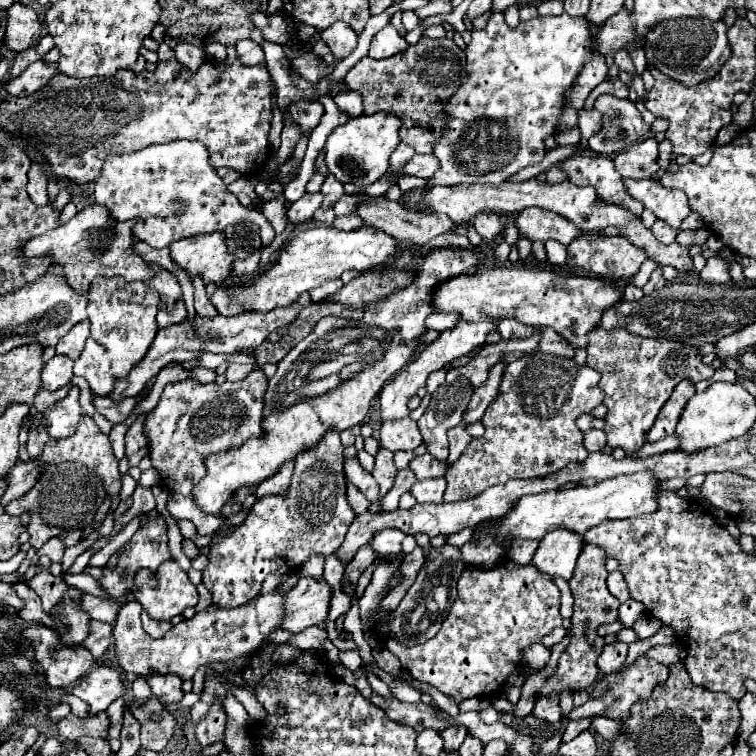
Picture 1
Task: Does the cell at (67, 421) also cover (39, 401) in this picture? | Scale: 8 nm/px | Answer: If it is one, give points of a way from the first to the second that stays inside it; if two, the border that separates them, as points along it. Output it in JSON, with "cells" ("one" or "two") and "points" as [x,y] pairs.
{"cells":"two","points":[[37,412],[43,413],[53,408],[59,400],[66,398],[66,395],[73,386]]}

